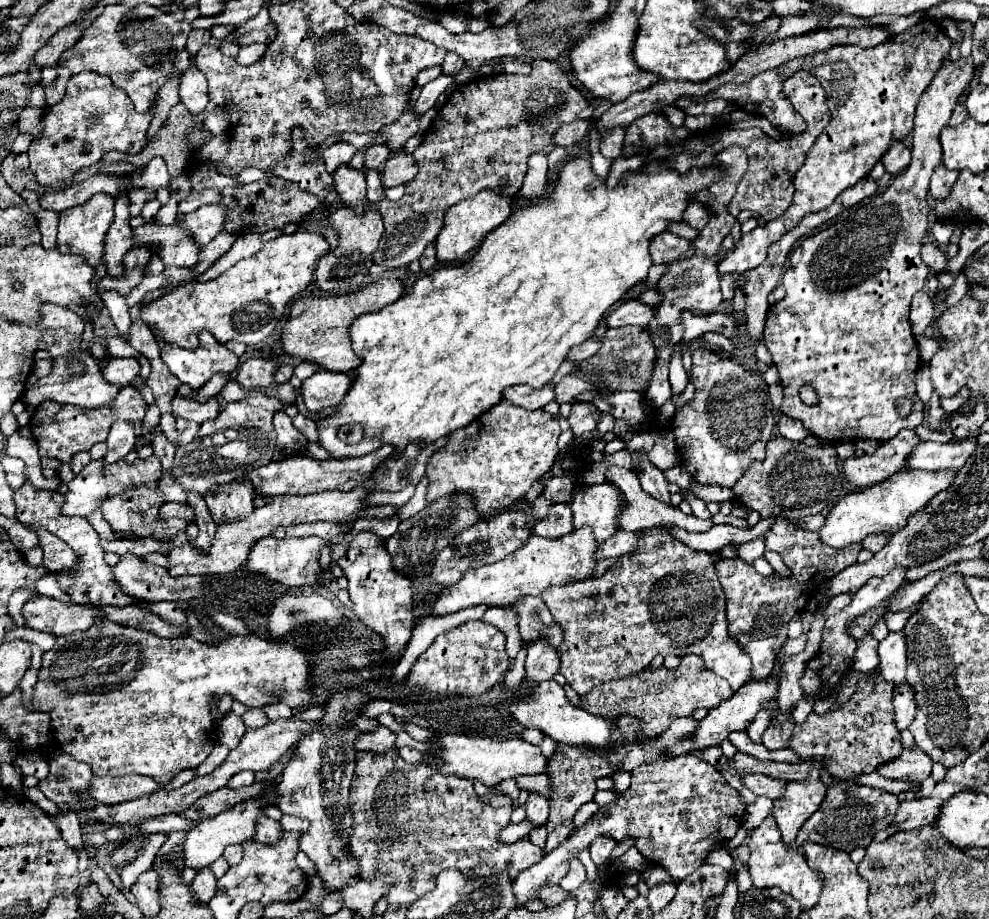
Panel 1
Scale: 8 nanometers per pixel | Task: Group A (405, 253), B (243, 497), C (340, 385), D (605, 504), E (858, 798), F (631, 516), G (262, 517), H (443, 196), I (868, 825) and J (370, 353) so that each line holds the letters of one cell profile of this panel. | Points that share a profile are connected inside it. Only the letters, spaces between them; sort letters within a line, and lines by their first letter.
A H
B
C
D
E I
F
G
J

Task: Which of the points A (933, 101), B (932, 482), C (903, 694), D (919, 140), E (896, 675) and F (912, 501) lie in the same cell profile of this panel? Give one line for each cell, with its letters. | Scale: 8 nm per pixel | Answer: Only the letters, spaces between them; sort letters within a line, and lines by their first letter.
A D
B F
C
E

